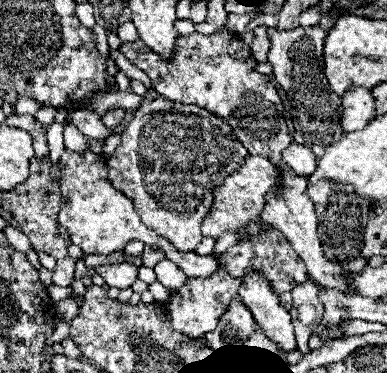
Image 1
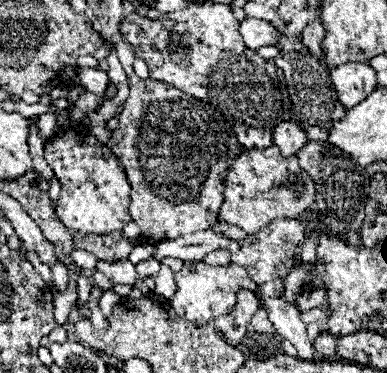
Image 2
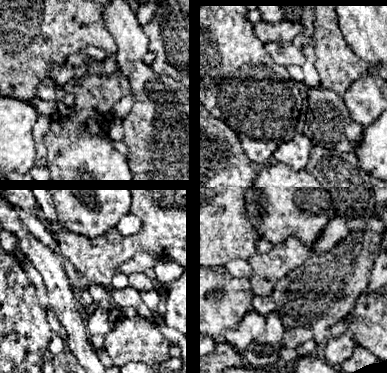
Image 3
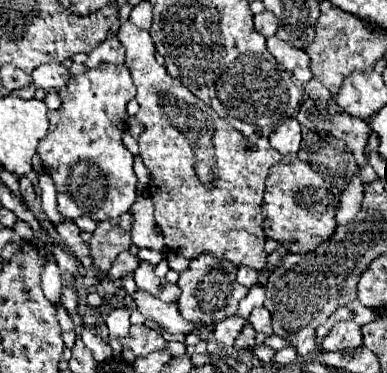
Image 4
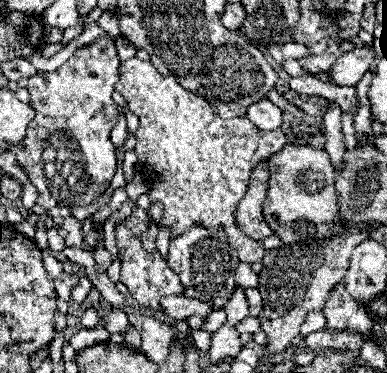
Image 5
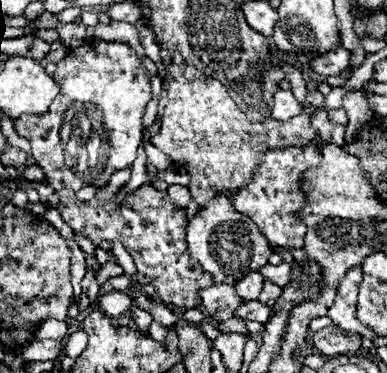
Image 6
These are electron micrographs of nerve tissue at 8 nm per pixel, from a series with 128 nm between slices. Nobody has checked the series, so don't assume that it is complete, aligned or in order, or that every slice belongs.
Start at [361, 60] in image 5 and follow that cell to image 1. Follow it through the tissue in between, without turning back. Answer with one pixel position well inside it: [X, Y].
[359, 107]

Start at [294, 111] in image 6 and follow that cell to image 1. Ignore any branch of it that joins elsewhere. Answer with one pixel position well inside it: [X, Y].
[300, 158]

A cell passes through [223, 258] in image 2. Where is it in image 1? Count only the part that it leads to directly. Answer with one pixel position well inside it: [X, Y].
[101, 221]

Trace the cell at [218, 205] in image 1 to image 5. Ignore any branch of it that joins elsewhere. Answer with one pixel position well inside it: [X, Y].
[301, 204]

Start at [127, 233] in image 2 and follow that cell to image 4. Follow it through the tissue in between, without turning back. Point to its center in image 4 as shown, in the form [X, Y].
[144, 227]

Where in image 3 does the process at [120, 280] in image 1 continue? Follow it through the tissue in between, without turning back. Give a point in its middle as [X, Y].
[127, 297]

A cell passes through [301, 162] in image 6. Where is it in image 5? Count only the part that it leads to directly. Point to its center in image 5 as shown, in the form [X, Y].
[250, 213]

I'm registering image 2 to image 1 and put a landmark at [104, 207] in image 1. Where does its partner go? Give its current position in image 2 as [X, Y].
[101, 199]

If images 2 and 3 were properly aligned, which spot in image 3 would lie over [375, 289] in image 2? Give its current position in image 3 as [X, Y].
[381, 307]

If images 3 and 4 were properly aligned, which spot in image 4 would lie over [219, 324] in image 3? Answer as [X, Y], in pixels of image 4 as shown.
[213, 324]

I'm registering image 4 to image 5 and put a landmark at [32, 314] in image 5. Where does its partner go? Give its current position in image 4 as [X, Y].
[40, 316]

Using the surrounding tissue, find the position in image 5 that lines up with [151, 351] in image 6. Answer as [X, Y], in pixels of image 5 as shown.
[140, 359]

